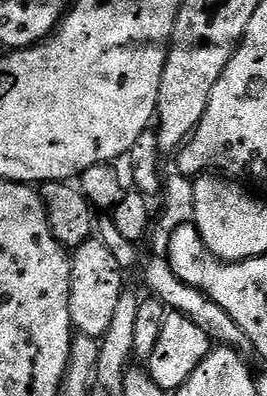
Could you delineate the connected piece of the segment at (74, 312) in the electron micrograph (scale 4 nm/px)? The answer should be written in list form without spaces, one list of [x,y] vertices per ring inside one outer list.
[[[98,239],[85,242],[70,254],[71,290],[69,291],[69,315],[76,334],[102,339],[112,326],[117,301],[125,288],[125,271],[113,259],[109,247]]]

